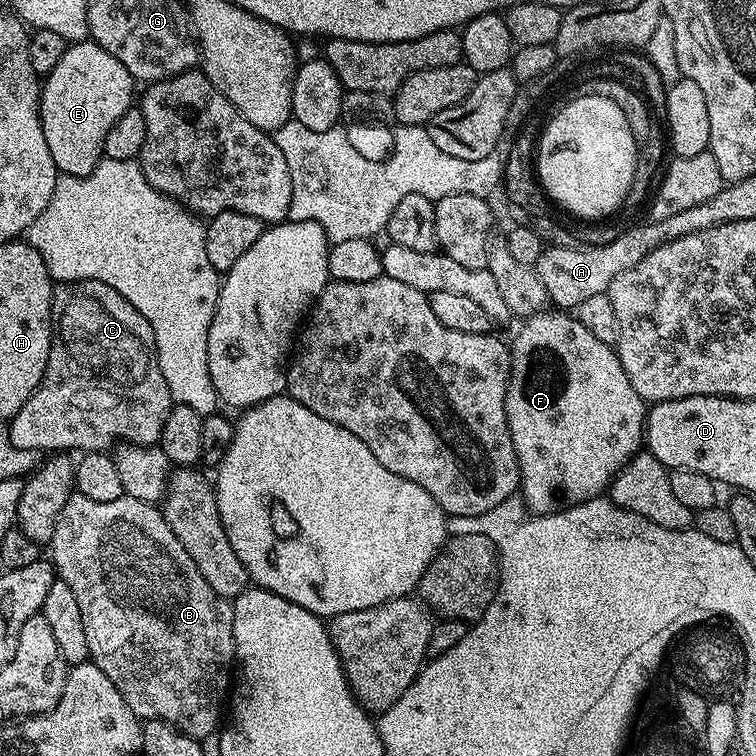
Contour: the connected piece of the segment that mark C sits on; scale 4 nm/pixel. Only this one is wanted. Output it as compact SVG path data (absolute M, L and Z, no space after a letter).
M97 280L72 282L52 293L54 331L52 349L42 382L32 397L7 425L8 437L15 448L52 454L57 450L80 448L81 453L108 452L111 444L125 440L128 446L156 446L162 426L174 406L172 395L156 361L154 330L118 290Z

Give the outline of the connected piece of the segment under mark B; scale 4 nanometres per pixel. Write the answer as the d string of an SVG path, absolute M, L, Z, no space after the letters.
M73 494L62 506L62 514L58 518L58 526L54 526L54 538L50 545L51 559L60 560L54 568L55 575L74 590L74 598L78 598L78 607L82 610L82 626L86 626L86 642L88 643L88 655L91 663L96 664L118 686L122 698L134 710L134 714L149 720L167 720L169 724L182 726L183 732L188 736L208 738L213 735L216 723L220 720L220 696L227 697L230 692L230 673L234 668L235 642L234 626L232 625L232 605L227 600L220 599L214 590L210 590L210 582L202 578L202 570L194 566L194 558L186 554L182 542L174 538L174 530L164 520L163 511L157 505L147 504L133 496L119 496L114 502L94 502L94 498L86 498L79 494Z

